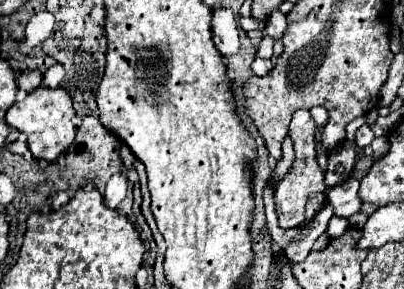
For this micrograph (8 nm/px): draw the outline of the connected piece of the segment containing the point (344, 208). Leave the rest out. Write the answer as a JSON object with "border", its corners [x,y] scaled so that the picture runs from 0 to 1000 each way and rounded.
{"border":[[[864,612],[844,640],[804,661],[804,682],[819,702],[819,716],[829,723],[834,751],[859,751],[864,758],[869,744],[879,744],[889,730],[894,689],[889,689],[884,661],[889,661],[889,626],[874,619],[874,612]]]}

